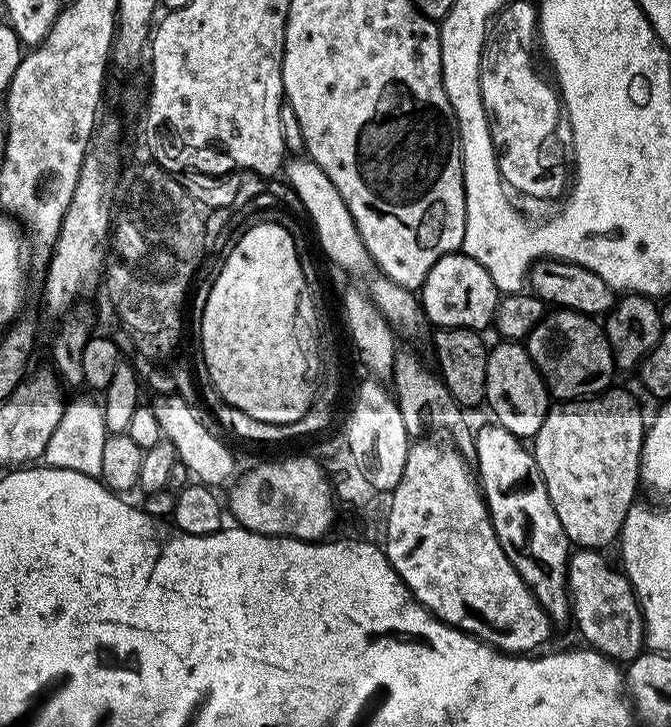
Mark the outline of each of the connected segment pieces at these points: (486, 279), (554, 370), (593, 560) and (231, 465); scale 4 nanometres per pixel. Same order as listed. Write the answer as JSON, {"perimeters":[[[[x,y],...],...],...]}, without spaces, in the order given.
{"perimeters":[[[[458,251],[438,258],[438,262],[430,266],[430,274],[426,274],[424,284],[418,290],[418,299],[423,319],[429,320],[433,329],[471,328],[474,332],[483,333],[484,328],[493,327],[502,293],[496,289],[494,278],[490,278],[482,265]]],[[[552,310],[530,330],[526,337],[528,356],[544,379],[549,397],[560,402],[575,402],[600,395],[609,387],[614,373],[612,351],[603,327],[581,312]]],[[[576,550],[568,557],[568,594],[572,602],[572,616],[574,624],[580,627],[587,643],[604,656],[617,662],[631,662],[641,655],[645,647],[644,619],[640,613],[640,603],[632,589],[632,583],[619,567],[611,568],[603,560],[601,553],[596,550]]],[[[157,395],[153,400],[150,407],[154,418],[158,420],[160,435],[172,443],[176,451],[176,459],[188,467],[189,477],[209,486],[224,483],[227,485],[237,475],[236,460],[232,457],[231,450],[215,436],[217,433],[213,429],[202,426],[202,422],[194,418],[190,406],[186,406],[186,402],[182,402],[179,396]]]]}

